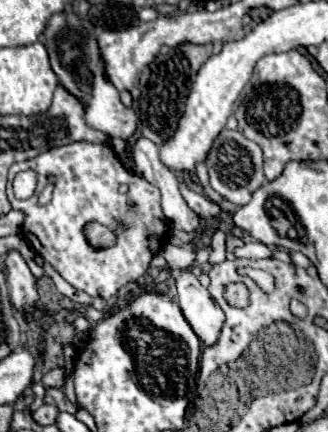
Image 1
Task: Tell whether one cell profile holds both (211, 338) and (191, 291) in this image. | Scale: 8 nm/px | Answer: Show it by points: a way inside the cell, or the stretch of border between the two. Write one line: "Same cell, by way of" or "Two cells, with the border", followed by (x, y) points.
Same cell, by way of (195, 315)

